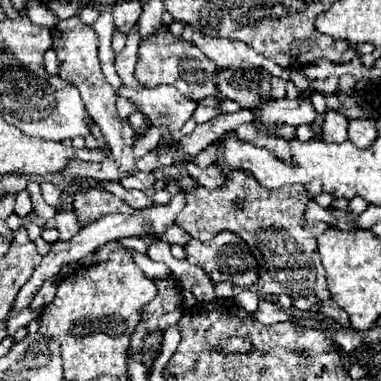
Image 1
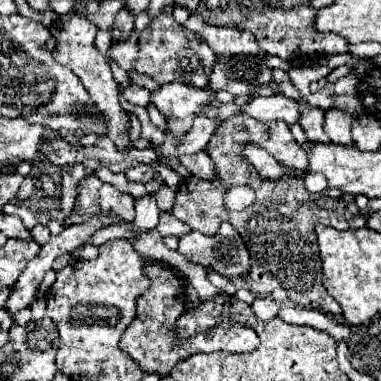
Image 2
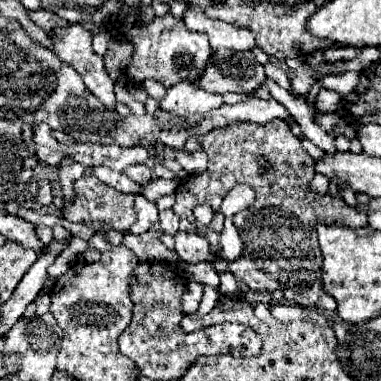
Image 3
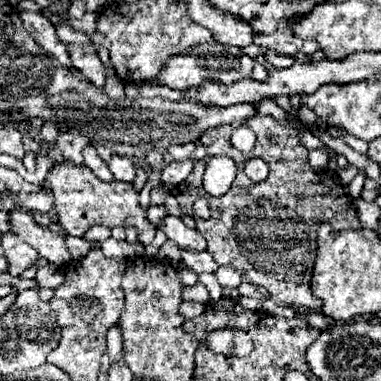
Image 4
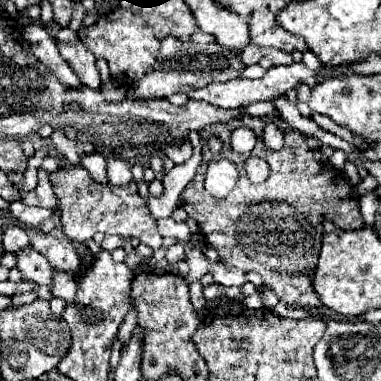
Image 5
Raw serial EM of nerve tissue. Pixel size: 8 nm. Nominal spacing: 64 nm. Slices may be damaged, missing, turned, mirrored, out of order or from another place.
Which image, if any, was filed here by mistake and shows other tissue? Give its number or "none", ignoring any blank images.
none

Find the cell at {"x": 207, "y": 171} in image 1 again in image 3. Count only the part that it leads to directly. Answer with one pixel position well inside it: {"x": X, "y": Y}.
{"x": 196, "y": 163}

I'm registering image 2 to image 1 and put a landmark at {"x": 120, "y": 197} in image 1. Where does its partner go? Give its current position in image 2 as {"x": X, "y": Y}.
{"x": 120, "y": 188}

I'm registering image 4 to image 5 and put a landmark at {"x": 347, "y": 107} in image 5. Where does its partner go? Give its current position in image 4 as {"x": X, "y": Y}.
{"x": 347, "y": 109}

